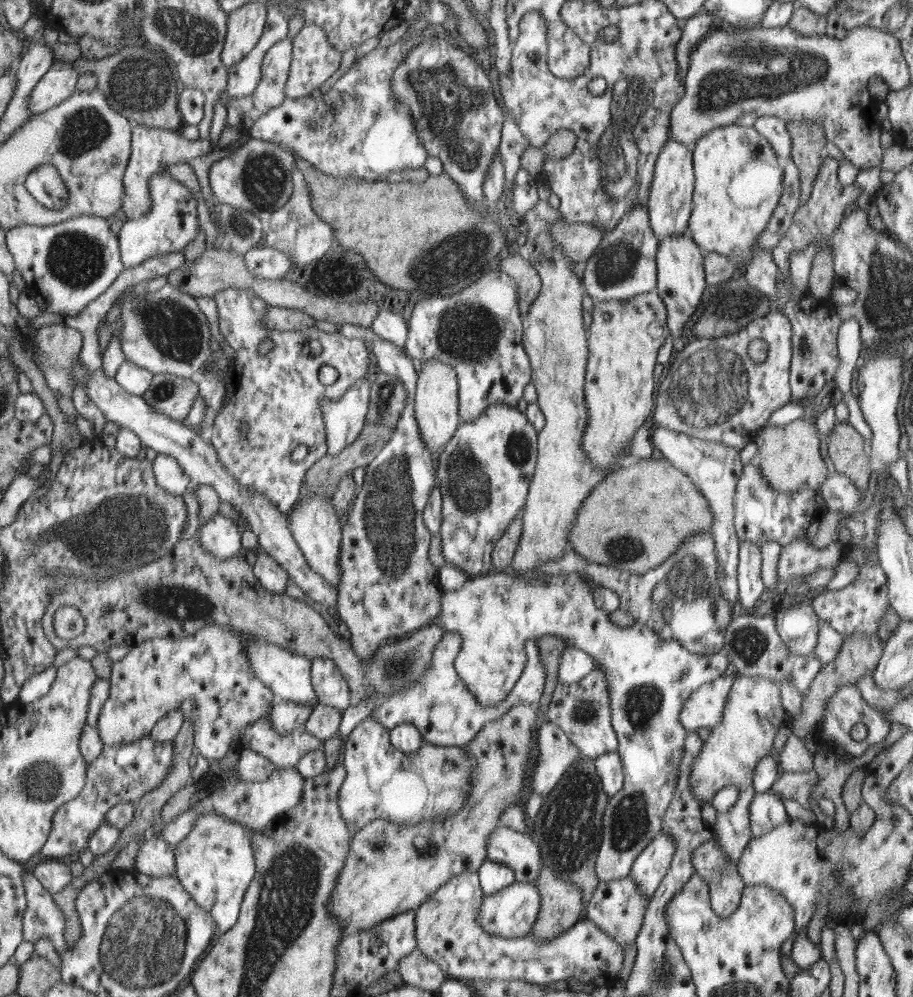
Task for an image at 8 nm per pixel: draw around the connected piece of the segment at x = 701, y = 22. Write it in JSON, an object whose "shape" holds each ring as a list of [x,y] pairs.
{"shape":[[[703,11],[691,16],[685,22],[683,38],[680,39],[679,50],[677,50],[680,77],[683,79],[688,72],[688,66],[690,66],[690,53],[704,39],[704,35],[710,29],[711,20],[712,14]]]}

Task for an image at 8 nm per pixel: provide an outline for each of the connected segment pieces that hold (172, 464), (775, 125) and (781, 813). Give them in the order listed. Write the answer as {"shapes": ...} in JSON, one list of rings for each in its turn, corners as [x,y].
{"shapes":[[[[158,453],[153,463],[155,464],[156,480],[168,492],[171,492],[174,496],[182,496],[184,492],[188,491],[192,482],[188,478],[188,474],[178,464],[177,459],[167,454]]],[[[763,116],[753,124],[761,134],[770,141],[772,148],[779,155],[781,163],[791,158],[792,138],[787,129],[787,123],[776,116]]],[[[772,790],[755,793],[750,806],[752,838],[768,834],[772,827],[786,821],[784,799]]]]}

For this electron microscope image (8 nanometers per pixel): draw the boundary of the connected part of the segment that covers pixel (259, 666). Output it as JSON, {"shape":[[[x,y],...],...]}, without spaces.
{"shape":[[[248,635],[243,644],[248,644],[248,656],[251,657],[252,668],[256,670],[256,676],[260,678],[275,693],[278,700],[307,704],[315,708],[316,694],[312,688],[311,660],[302,655],[287,651],[281,646],[268,643],[264,639],[257,639]]]}

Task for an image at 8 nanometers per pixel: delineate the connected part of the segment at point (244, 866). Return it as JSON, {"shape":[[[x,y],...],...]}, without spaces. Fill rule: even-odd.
{"shape":[[[204,813],[192,827],[191,834],[175,847],[174,876],[204,910],[209,910],[219,924],[220,934],[230,931],[239,920],[243,896],[255,878],[252,834],[255,831],[220,813]]]}

